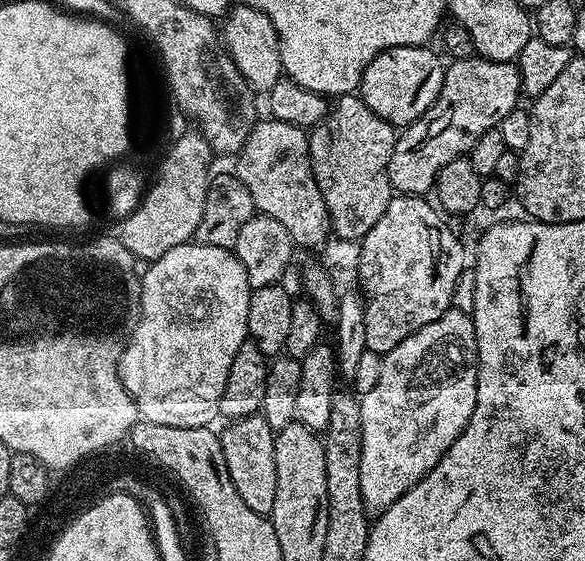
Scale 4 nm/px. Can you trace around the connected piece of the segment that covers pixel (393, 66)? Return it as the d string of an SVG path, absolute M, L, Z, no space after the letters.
M427 45L385 49L377 53L373 61L369 61L361 77L358 94L365 101L365 105L369 105L369 109L373 109L377 117L381 117L396 129L402 129L420 119L441 93L445 63L431 49Z

